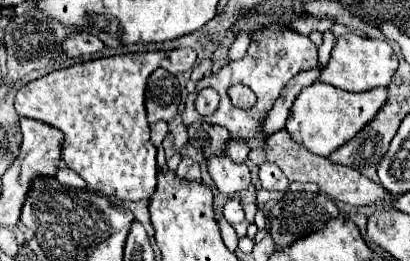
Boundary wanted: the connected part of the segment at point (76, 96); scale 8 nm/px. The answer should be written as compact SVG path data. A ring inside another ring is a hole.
M176 48L168 52L136 52L80 62L22 86L16 94L16 112L24 118L46 122L64 132L66 142L62 146L62 160L68 164L68 168L86 180L90 190L112 196L114 200L148 200L156 190L156 148L150 142L144 112L146 78L156 68L166 68L168 72L188 72L194 62L196 52L192 48Z

